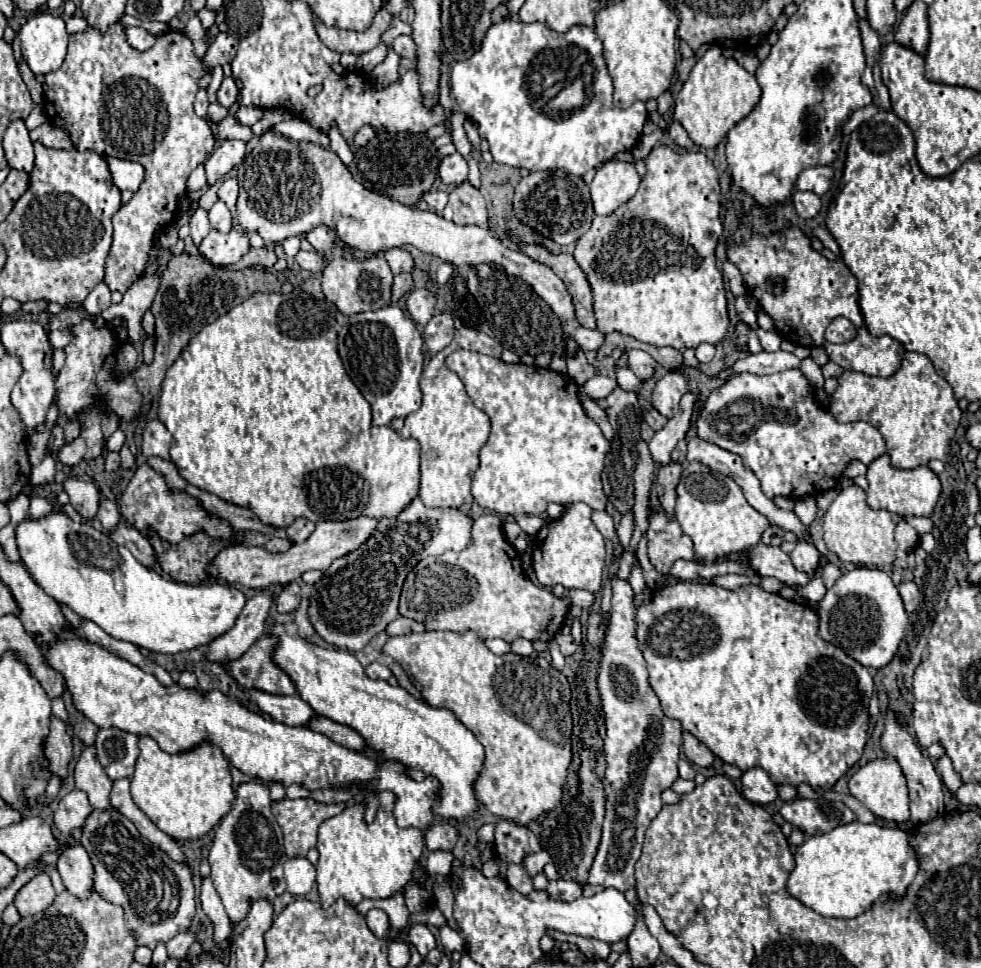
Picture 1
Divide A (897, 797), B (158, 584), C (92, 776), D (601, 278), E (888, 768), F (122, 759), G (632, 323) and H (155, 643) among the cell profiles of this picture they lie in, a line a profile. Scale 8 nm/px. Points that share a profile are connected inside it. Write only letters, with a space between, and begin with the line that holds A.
A E
B H
C
D G
F

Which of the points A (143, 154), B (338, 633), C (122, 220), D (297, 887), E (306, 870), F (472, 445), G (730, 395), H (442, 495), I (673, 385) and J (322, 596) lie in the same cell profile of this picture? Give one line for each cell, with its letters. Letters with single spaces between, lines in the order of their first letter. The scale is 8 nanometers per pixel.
A C
B J
D E
F H
G
I

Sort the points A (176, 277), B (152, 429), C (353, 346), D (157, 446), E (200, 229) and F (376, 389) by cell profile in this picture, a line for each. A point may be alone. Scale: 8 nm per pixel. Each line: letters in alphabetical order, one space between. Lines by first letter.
A
B D
C F
E

